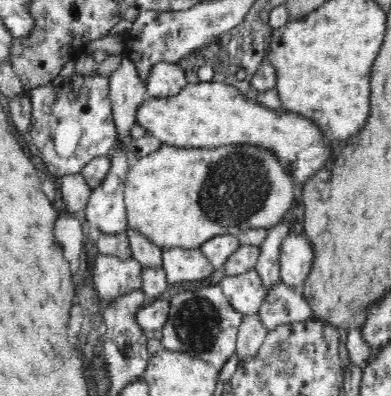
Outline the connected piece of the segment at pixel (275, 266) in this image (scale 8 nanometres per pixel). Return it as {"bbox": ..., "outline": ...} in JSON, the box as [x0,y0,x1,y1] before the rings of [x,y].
{"bbox":[255,223,291,290],"outline":[[[278,223],[267,229],[266,238],[261,242],[255,270],[261,276],[262,285],[268,290],[281,280],[280,246],[290,233],[291,225]]]}

